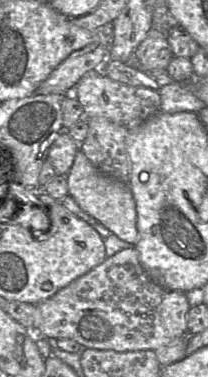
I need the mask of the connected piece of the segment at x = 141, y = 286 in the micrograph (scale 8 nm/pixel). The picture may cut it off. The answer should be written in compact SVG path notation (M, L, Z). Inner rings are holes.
M134 246L121 250L85 275L72 281L52 297L36 305L33 332L47 339L71 339L84 348L117 352L157 350L188 333L187 313L190 309L186 293L170 290L146 272Z

